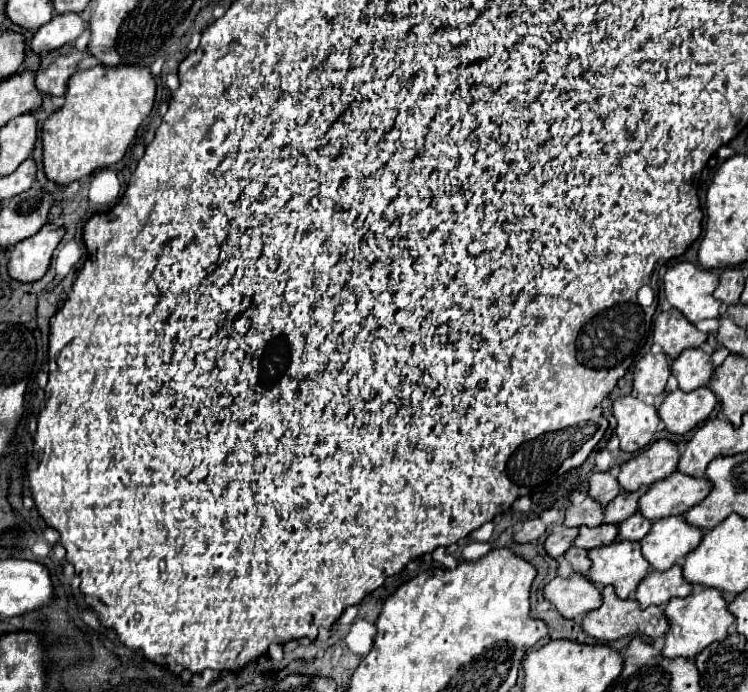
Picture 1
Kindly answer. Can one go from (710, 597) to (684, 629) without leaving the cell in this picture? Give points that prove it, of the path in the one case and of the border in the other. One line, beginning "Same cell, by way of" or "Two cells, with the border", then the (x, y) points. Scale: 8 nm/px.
Same cell, by way of (689, 620)

